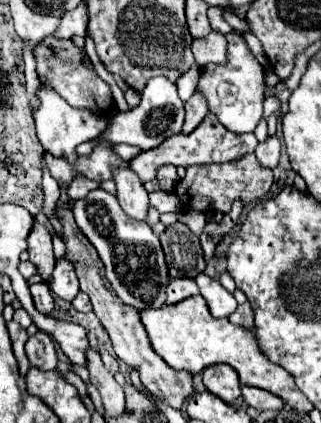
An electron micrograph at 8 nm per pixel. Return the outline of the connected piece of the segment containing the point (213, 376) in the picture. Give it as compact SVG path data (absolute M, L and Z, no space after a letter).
M210 365L202 373L202 381L206 389L218 395L226 403L234 403L240 397L240 381L238 373L228 365Z

